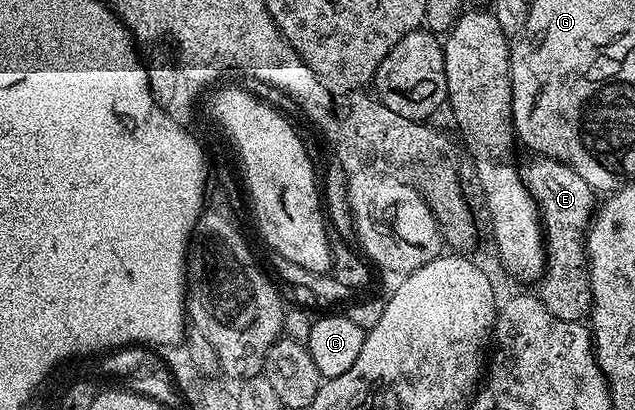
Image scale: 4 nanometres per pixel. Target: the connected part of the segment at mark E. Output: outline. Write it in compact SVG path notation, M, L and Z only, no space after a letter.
M531 157L527 164L519 167L523 184L531 190L531 196L539 207L545 246L547 266L538 284L540 301L561 321L582 323L591 313L591 276L587 269L587 229L597 210L597 192L569 165L556 159Z

